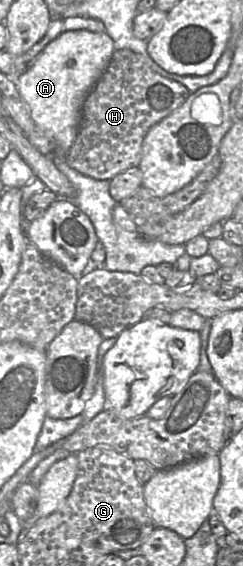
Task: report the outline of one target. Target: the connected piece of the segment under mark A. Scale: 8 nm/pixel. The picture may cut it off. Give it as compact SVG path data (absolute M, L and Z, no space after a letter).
M67 31L51 41L16 80L18 93L33 121L52 135L56 143L56 158L65 158L73 145L83 102L103 74L114 51L113 41L106 32Z

